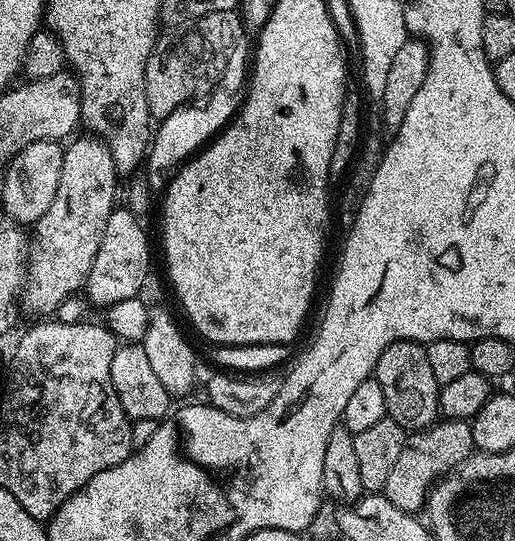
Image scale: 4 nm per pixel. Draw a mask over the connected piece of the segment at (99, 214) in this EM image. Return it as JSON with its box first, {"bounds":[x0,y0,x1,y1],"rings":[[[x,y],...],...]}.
{"bounds":[18,135,118,319],"rings":[[[95,135],[83,136],[77,136],[67,142],[62,159],[62,176],[58,178],[58,191],[54,195],[54,203],[50,203],[50,211],[42,215],[42,219],[36,222],[30,233],[26,284],[18,298],[18,305],[23,312],[25,309],[26,312],[33,313],[33,318],[36,319],[44,319],[55,314],[64,300],[83,290],[84,280],[90,275],[90,267],[94,265],[94,255],[98,255],[98,243],[102,243],[102,231],[106,231],[106,219],[110,219],[118,201],[118,174],[107,145]]]}

